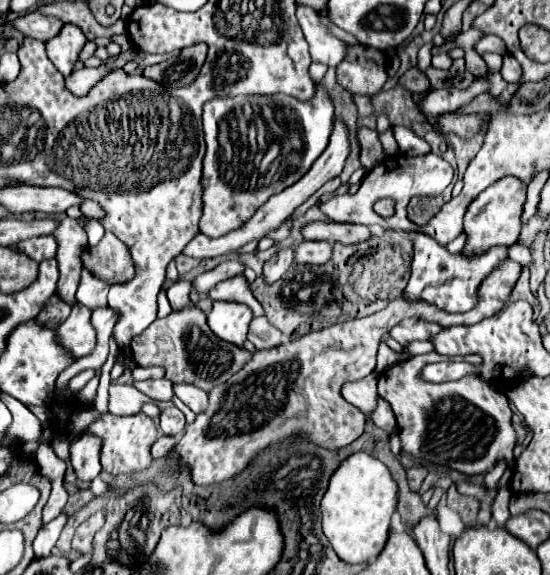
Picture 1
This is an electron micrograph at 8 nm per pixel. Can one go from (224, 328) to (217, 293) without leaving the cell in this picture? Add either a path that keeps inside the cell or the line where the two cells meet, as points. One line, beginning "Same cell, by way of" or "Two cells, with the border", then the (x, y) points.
Two cells, with the border (214, 301), (224, 300), (227, 302), (240, 302), (243, 304), (248, 304), (249, 308), (251, 308), (252, 310), (252, 315), (254, 316), (254, 318)

